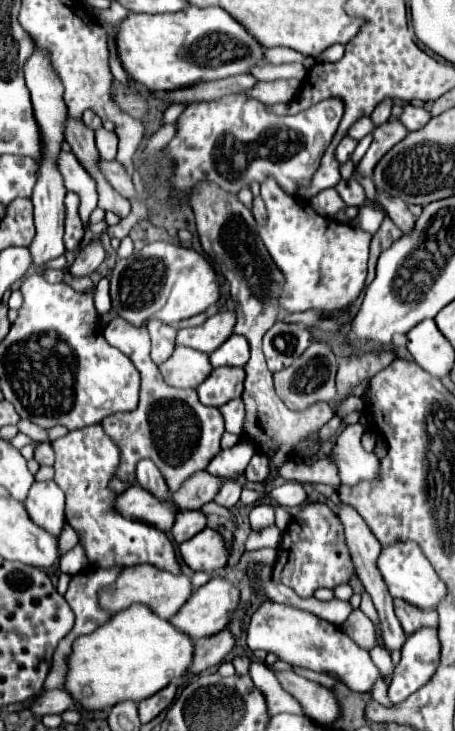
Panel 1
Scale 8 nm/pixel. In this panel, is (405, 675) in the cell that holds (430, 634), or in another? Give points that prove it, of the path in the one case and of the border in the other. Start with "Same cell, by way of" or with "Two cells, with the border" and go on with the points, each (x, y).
Same cell, by way of (410, 655), (407, 675)

